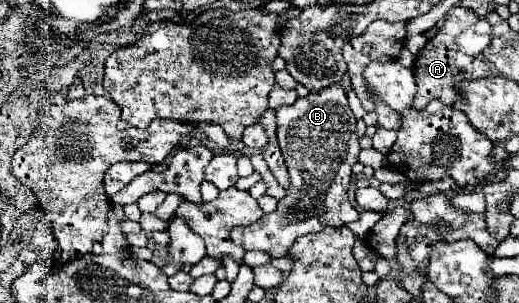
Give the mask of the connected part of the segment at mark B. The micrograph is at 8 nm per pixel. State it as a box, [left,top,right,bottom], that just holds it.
[231,84,359,258]

